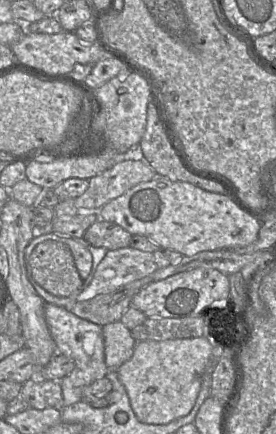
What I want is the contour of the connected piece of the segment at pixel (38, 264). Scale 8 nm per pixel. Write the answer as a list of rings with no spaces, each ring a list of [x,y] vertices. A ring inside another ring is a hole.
[[[57,241],[40,243],[30,257],[33,279],[47,292],[58,297],[78,294],[83,285],[67,245]]]

